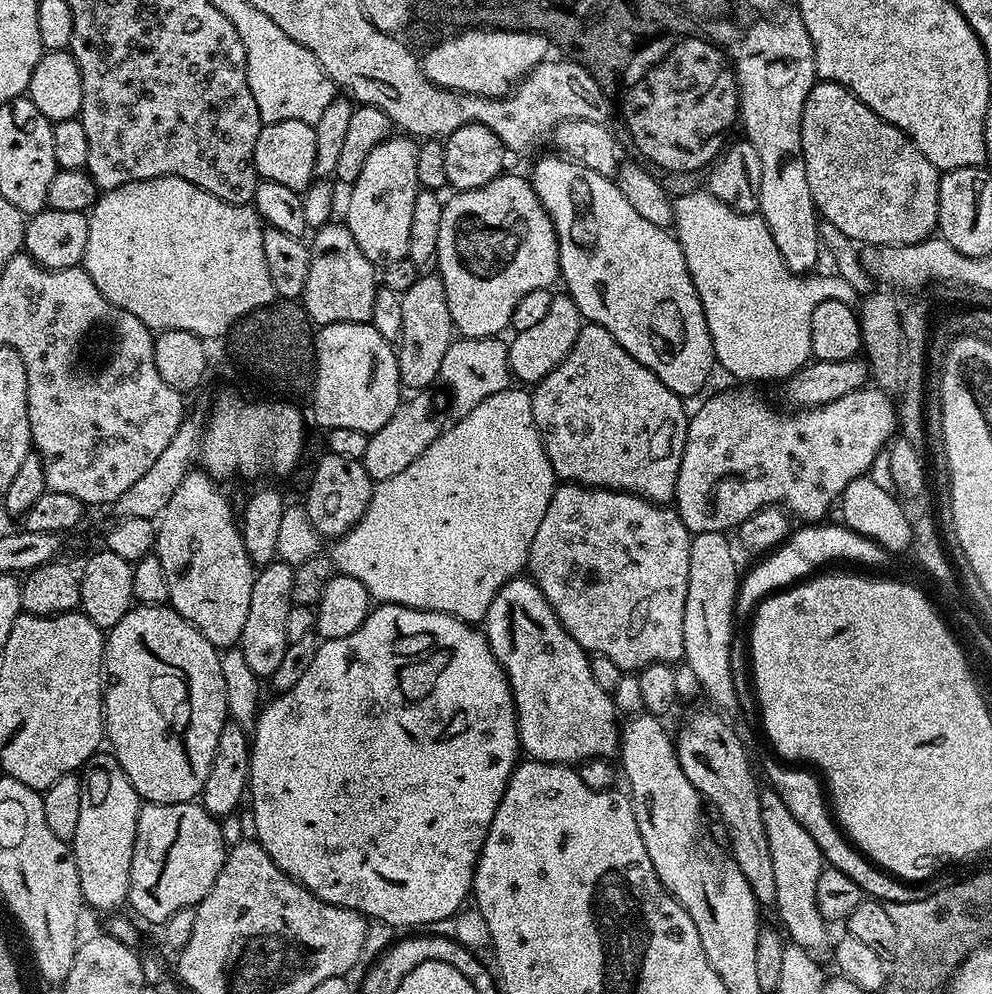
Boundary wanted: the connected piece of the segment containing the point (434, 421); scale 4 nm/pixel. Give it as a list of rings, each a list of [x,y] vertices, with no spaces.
[[[420,390],[409,395],[412,397],[409,400],[407,397],[394,410],[390,422],[386,422],[382,430],[369,435],[362,463],[366,474],[370,474],[374,482],[394,478],[394,474],[406,470],[406,466],[410,466],[410,462],[414,462],[414,458],[418,458],[418,454],[422,454],[426,446],[430,446],[430,442],[440,437],[442,423],[440,424],[438,417],[432,416],[432,394],[431,391]]]

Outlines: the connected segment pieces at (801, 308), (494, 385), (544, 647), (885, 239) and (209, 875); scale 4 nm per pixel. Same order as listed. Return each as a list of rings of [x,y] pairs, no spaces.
[[[708,190],[700,191],[675,197],[674,235],[682,246],[690,278],[698,290],[698,298],[706,314],[716,364],[724,367],[730,375],[737,376],[740,382],[787,381],[788,377],[809,363],[812,356],[810,318],[814,314],[814,306],[824,300],[856,302],[861,299],[861,294],[846,282],[846,278],[837,274],[816,276],[791,272],[782,254],[778,254],[778,246],[774,246],[774,238],[760,215],[736,212]]]
[[[501,337],[453,339],[442,358],[439,379],[446,384],[451,396],[452,406],[457,417],[462,417],[474,410],[492,394],[500,393],[511,387],[512,375],[509,366],[508,344]]]
[[[527,575],[516,576],[494,594],[482,631],[497,662],[508,675],[516,703],[520,747],[531,759],[579,765],[595,756],[617,755],[616,701],[590,674],[590,656],[562,626],[542,590]]]
[[[817,82],[813,84],[810,94],[804,103],[802,110],[802,154],[806,166],[806,182],[810,182],[810,194],[816,203],[817,213],[825,221],[833,224],[843,234],[848,235],[852,240],[864,246],[875,246],[877,244],[920,244],[923,240],[929,239],[938,228],[938,186],[942,175],[940,169],[933,166],[930,158],[922,154],[913,144],[912,139],[896,125],[886,122],[877,112],[870,110],[870,106],[863,104],[860,99],[842,84],[831,82]]]
[[[141,803],[134,858],[130,862],[127,903],[144,920],[163,925],[173,914],[206,898],[224,865],[226,843],[221,821],[206,811],[203,803]]]

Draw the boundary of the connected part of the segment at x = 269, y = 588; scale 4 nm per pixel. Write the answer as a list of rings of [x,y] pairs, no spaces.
[[[283,562],[265,564],[257,571],[254,578],[254,590],[250,594],[250,614],[246,614],[246,626],[242,626],[239,649],[246,666],[254,670],[261,678],[274,674],[285,657],[289,642],[286,638],[286,617],[292,609],[292,591],[294,590],[293,565]]]

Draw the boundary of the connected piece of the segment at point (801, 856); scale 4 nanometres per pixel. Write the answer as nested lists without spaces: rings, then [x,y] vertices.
[[[771,790],[761,791],[760,814],[764,823],[768,845],[770,846],[770,862],[774,862],[774,886],[776,887],[774,911],[780,915],[780,920],[784,923],[785,929],[783,928],[783,931],[786,933],[787,939],[791,943],[798,945],[798,947],[804,948],[812,956],[820,958],[820,955],[827,948],[829,951],[830,948],[830,940],[828,944],[828,928],[830,928],[830,924],[829,921],[822,918],[816,901],[818,878],[826,867],[824,855],[818,850],[814,838],[810,838],[810,834],[806,834],[806,830],[802,830],[802,826],[798,826],[798,822],[790,814],[790,810],[786,810],[786,802],[782,802],[782,798],[778,798],[776,792]]]

